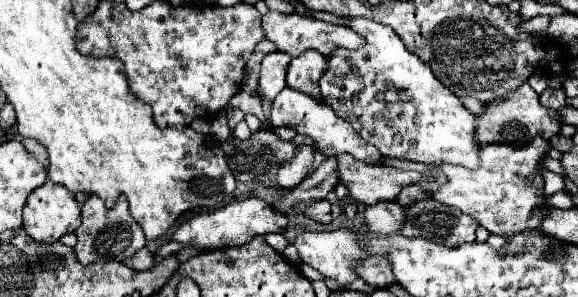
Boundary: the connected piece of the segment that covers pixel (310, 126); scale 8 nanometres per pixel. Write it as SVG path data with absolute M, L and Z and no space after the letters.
M283 88L281 94L277 94L277 98L273 100L273 108L271 108L271 124L277 126L285 126L285 128L293 128L299 134L311 136L319 148L323 150L323 156L341 156L341 154L351 154L353 158L367 162L367 164L381 164L383 162L383 154L367 144L349 122L345 122L343 118L339 118L331 106L327 106L325 102L319 102L315 98L311 98L309 94L303 94L299 90L291 90L291 88Z

